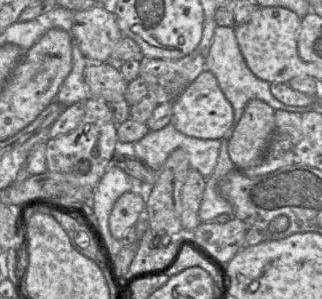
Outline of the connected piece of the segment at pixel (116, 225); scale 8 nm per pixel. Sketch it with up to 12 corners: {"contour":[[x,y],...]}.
{"contour":[[145,185],[113,205],[109,229],[120,240],[146,206]]}

